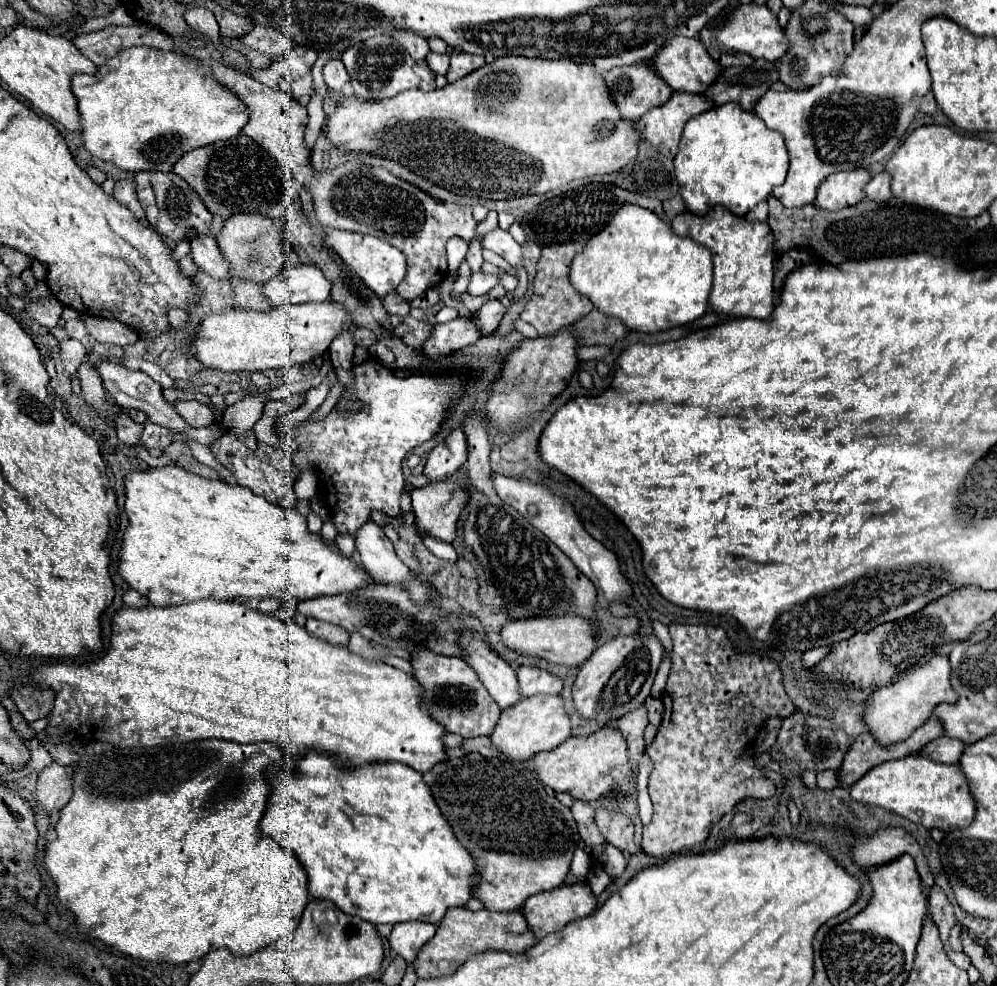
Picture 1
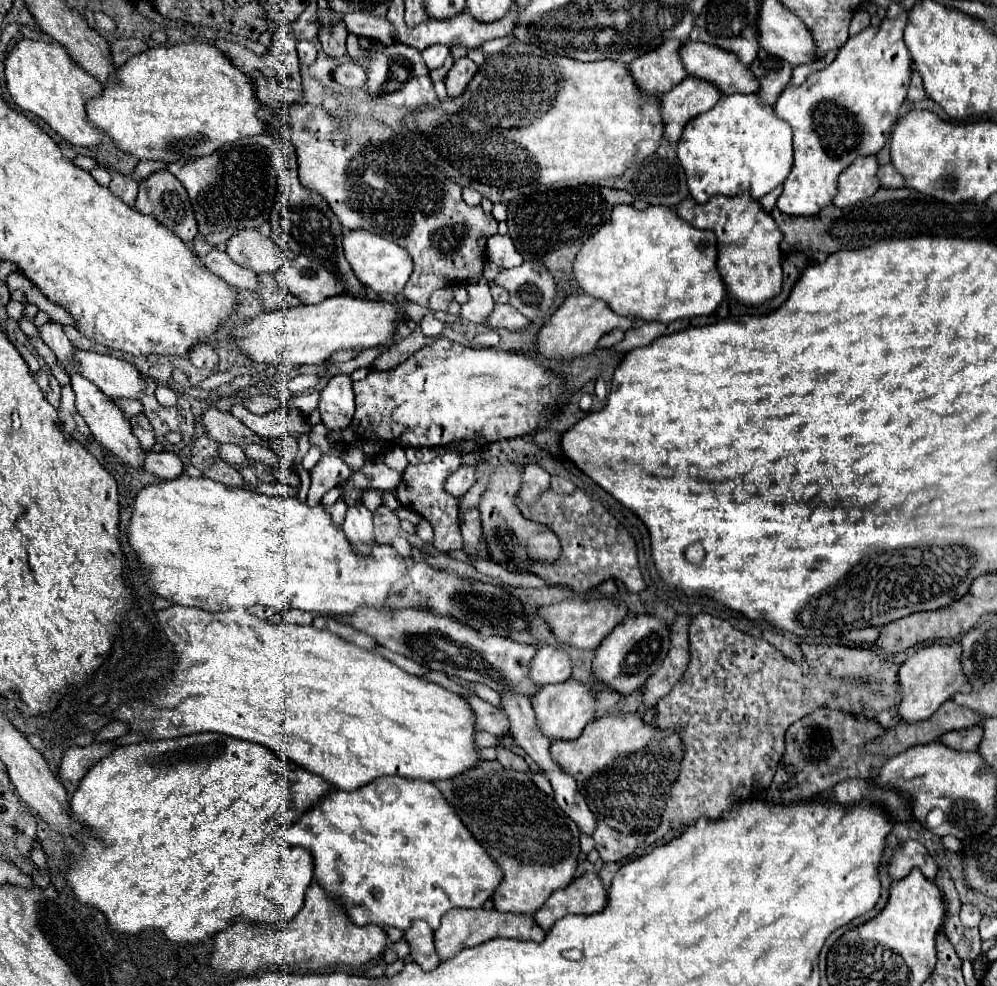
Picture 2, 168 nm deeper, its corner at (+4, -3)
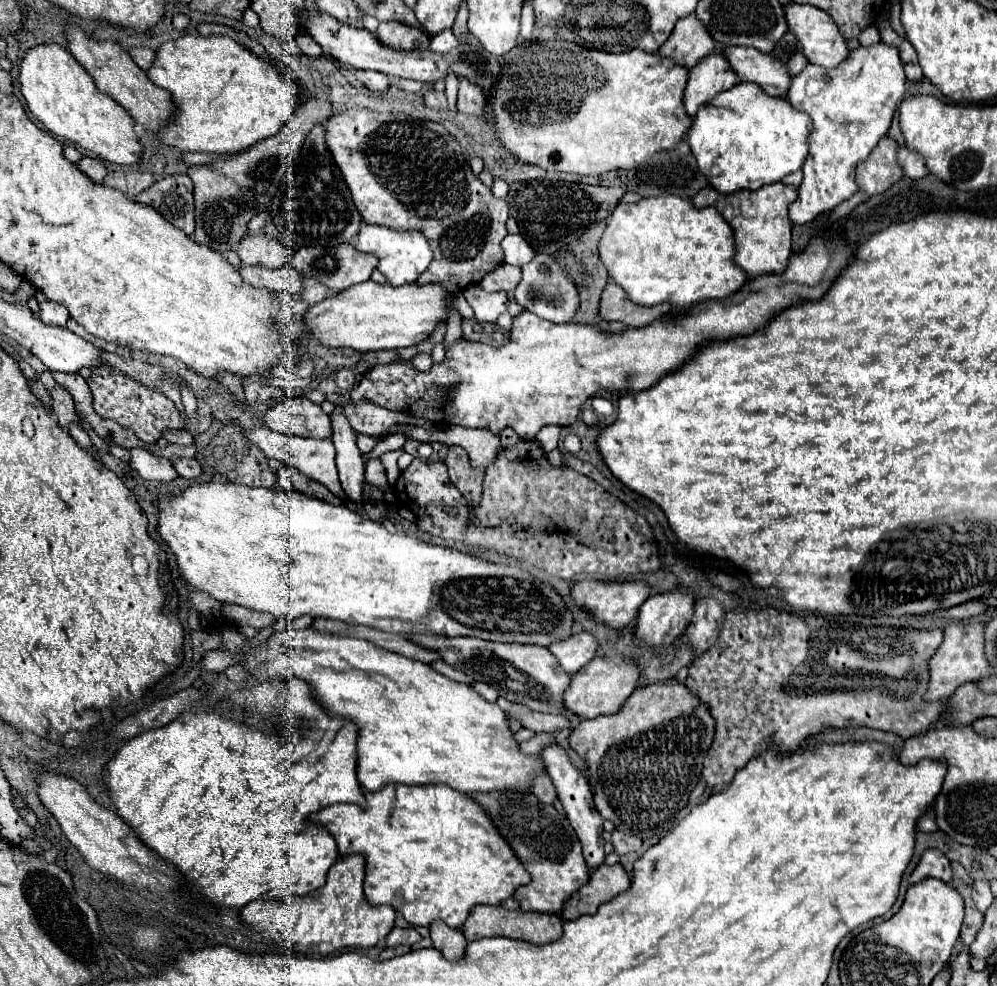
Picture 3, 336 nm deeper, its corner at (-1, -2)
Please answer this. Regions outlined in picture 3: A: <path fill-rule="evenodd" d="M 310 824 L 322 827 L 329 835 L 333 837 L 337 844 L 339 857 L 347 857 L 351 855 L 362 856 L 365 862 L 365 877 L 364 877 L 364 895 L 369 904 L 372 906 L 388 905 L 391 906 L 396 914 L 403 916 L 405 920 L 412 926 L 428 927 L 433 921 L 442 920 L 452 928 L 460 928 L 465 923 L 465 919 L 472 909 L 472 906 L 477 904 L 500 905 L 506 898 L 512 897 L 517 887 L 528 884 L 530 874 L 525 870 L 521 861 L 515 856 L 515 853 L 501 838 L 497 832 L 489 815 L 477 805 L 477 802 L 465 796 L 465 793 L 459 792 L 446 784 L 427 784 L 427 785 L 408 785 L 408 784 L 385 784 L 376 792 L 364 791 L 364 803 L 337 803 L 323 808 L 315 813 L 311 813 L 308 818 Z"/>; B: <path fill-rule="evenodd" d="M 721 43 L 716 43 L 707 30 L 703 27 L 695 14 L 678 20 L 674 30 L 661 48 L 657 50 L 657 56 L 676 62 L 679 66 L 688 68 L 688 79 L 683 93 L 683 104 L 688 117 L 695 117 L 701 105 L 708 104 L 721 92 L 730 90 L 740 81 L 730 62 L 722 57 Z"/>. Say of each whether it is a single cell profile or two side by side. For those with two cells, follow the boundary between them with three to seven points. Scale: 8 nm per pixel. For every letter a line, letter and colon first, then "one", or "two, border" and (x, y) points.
A: one
B: two, border (716, 43), (706, 56), (688, 69)

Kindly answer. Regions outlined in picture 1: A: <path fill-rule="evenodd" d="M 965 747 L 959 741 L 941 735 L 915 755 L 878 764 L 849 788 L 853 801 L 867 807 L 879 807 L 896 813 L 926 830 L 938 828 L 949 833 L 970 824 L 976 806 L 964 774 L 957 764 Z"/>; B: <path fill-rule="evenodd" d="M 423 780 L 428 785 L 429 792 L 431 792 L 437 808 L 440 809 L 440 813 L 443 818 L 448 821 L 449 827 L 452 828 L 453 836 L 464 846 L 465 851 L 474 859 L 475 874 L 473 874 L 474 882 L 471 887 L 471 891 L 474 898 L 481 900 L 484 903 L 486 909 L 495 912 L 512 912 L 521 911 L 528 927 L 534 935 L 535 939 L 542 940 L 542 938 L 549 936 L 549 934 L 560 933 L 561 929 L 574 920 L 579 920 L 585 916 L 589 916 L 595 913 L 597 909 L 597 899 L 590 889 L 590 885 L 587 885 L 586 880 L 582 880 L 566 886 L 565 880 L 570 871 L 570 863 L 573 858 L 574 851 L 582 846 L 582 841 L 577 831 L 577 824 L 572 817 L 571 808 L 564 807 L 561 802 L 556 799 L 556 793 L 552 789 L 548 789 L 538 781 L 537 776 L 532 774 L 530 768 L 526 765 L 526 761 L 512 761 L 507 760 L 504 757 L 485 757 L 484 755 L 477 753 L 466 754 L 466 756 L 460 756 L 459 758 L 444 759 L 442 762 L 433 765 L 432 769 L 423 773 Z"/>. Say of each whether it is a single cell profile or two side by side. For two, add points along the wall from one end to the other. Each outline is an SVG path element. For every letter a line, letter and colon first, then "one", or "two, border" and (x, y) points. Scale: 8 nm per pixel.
A: two, border (915, 755), (917, 754), (938, 763), (956, 764)
B: two, border (563, 885), (534, 893), (523, 903), (521, 910)

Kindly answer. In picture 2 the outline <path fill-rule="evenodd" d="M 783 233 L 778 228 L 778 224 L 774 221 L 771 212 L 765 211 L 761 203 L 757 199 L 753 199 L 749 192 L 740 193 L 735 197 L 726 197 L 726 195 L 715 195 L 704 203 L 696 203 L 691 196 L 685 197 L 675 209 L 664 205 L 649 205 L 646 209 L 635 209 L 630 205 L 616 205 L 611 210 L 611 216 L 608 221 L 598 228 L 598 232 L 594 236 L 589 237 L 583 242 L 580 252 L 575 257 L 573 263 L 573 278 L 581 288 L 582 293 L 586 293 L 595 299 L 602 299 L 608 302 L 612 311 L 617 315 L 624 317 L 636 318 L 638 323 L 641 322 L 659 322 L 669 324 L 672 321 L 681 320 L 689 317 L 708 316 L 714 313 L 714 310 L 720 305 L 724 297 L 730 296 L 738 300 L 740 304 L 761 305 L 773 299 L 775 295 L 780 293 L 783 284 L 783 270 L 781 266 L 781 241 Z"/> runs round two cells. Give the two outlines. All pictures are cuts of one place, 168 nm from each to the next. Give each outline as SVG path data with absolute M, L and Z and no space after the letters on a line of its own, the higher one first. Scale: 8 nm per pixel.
M749 192L740 193L740 195L735 195L735 197L715 195L715 197L708 199L704 203L696 203L693 197L688 196L674 210L681 219L684 219L693 227L710 230L716 234L718 272L722 275L727 294L731 298L738 300L740 304L743 303L746 306L757 306L768 302L780 293L783 284L783 270L781 266L783 233L778 228L778 224L774 221L771 212L765 211L765 207L762 207L760 201L753 199Z
M632 204L630 205L616 205L611 210L611 216L608 221L598 228L598 232L594 236L589 237L583 242L580 252L575 257L573 263L573 278L581 288L582 293L586 293L595 299L602 299L604 302L608 302L612 311L615 311L617 315L623 315L624 317L636 318L638 323L641 322L659 322L669 324L672 321L681 320L689 317L708 316L714 313L714 310L720 305L724 297L728 296L726 285L722 279L722 275L718 272L717 258L718 258L718 246L716 234L710 230L698 229L693 227L690 223L681 219L679 215L675 213L675 210L664 205L649 205L646 209L635 209Z

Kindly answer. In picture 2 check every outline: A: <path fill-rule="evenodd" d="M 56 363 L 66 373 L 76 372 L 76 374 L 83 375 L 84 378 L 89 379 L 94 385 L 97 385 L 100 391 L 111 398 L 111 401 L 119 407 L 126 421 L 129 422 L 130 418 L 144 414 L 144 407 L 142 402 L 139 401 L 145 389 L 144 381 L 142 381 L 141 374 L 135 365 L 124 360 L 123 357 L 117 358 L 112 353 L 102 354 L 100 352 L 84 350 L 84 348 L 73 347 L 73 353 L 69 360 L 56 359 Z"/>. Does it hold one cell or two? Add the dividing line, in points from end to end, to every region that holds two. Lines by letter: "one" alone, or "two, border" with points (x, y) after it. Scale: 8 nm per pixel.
A: two, border (111, 398), (130, 397), (138, 400)

